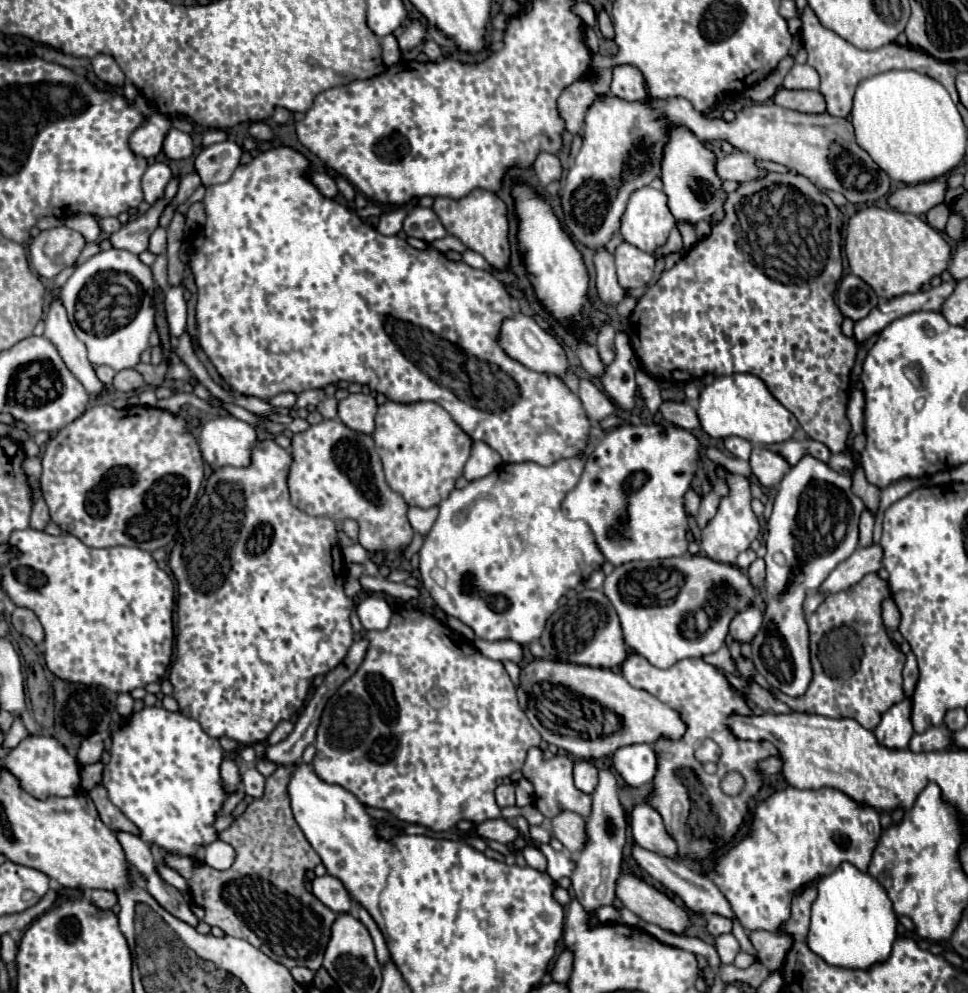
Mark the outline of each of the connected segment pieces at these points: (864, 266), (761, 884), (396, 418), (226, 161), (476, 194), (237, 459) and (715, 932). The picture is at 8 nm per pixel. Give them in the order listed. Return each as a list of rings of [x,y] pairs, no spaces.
[[[866,208],[850,218],[846,258],[850,262],[850,270],[870,284],[880,298],[896,298],[908,292],[918,292],[934,276],[940,276],[948,268],[950,246],[938,230],[914,214]]]
[[[788,786],[756,806],[752,818],[752,836],[738,842],[716,862],[714,872],[710,872],[710,880],[714,880],[720,892],[728,898],[736,918],[746,930],[776,932],[790,916],[790,900],[796,890],[804,888],[812,880],[818,880],[820,876],[832,874],[842,862],[850,862],[858,870],[866,872],[880,832],[882,828],[878,822],[878,812],[872,806],[860,804],[834,788],[798,790]]]
[[[384,402],[378,408],[376,414],[376,432],[372,434],[376,442],[378,456],[384,464],[384,474],[386,482],[392,490],[404,496],[408,506],[418,506],[418,508],[432,508],[438,506],[442,500],[450,496],[454,490],[454,482],[462,476],[464,464],[470,456],[472,448],[472,438],[450,418],[450,414],[438,406],[436,402],[412,402],[412,404],[400,404],[400,402]]]
[[[224,140],[204,148],[194,162],[196,174],[202,180],[202,186],[208,188],[208,186],[226,182],[236,170],[236,166],[240,164],[240,156],[242,156],[242,148],[232,140]]]
[[[472,190],[468,196],[460,200],[444,200],[436,198],[432,210],[448,230],[448,234],[456,236],[466,248],[482,254],[494,268],[504,270],[508,266],[510,246],[508,246],[508,220],[506,220],[506,206],[504,202],[488,190]]]
[[[216,416],[204,422],[198,444],[202,458],[212,466],[248,466],[250,464],[250,446],[256,442],[256,430],[234,418],[234,416]]]
[[[712,914],[710,918],[708,918],[708,932],[712,934],[712,936],[720,936],[720,934],[724,934],[724,932],[730,932],[732,930],[732,920],[730,918],[724,918],[724,916],[720,916],[720,914]]]

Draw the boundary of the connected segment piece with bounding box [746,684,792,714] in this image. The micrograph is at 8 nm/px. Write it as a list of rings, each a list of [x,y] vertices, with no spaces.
[[[750,684],[748,686],[748,698],[758,706],[758,708],[762,708],[762,710],[766,710],[766,712],[782,712],[782,714],[790,714],[792,710],[790,710],[790,706],[786,706],[786,704],[782,704],[780,700],[778,702],[774,702],[774,696],[768,692],[768,690],[764,690],[764,688],[760,688],[758,684]]]

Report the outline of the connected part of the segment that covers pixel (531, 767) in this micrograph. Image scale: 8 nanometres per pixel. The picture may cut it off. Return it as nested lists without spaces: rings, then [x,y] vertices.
[[[532,748],[528,752],[528,758],[522,766],[522,774],[526,780],[532,782],[534,786],[534,804],[536,808],[546,816],[546,818],[554,818],[560,812],[572,810],[584,818],[590,816],[590,806],[592,806],[592,794],[584,794],[574,786],[572,780],[572,760],[564,754],[556,754],[550,760],[544,760],[544,754],[540,748]]]

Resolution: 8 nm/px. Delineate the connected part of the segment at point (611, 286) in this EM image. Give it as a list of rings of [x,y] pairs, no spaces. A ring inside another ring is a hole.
[[[606,246],[594,250],[594,264],[596,264],[596,288],[600,300],[606,304],[618,304],[624,298],[626,290],[618,286],[614,256],[606,250]]]

